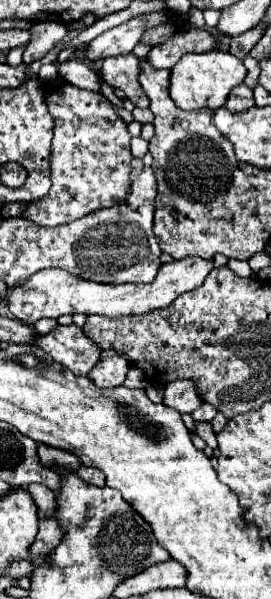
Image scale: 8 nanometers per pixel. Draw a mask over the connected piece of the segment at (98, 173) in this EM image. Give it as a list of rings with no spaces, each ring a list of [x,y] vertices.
[[[52,83],[44,87],[44,97],[54,117],[50,159],[52,187],[42,199],[28,203],[22,217],[40,227],[58,227],[98,209],[122,205],[132,187],[132,135],[126,129],[128,125],[118,117],[114,105],[102,93],[84,91],[70,83]]]

